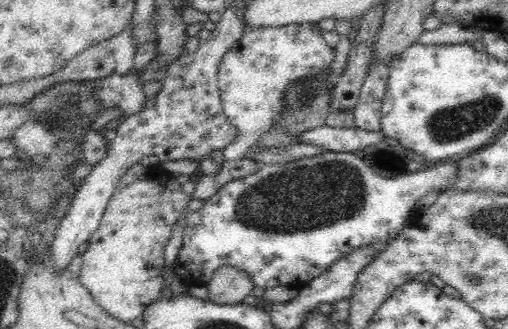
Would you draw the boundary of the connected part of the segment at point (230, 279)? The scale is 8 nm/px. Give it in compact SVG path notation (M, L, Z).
M223 266L206 283L207 298L218 304L237 304L252 293L251 277L234 267Z

